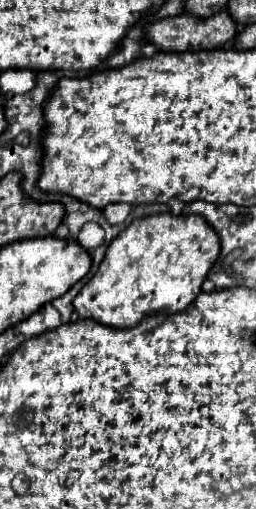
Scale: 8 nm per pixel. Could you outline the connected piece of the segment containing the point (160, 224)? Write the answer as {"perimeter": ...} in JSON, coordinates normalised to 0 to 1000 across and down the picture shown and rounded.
{"perimeter":[[[664,417],[570,424],[523,432],[492,452],[477,452],[445,475],[430,475],[406,511],[391,515],[359,550],[313,570],[289,585],[289,609],[313,625],[344,625],[391,633],[406,640],[445,644],[516,644],[531,640],[570,617],[641,613],[641,617],[695,617],[727,609],[727,601],[781,578],[781,562],[844,515],[859,499],[859,468],[828,444],[797,436],[781,424],[680,424]]]}

